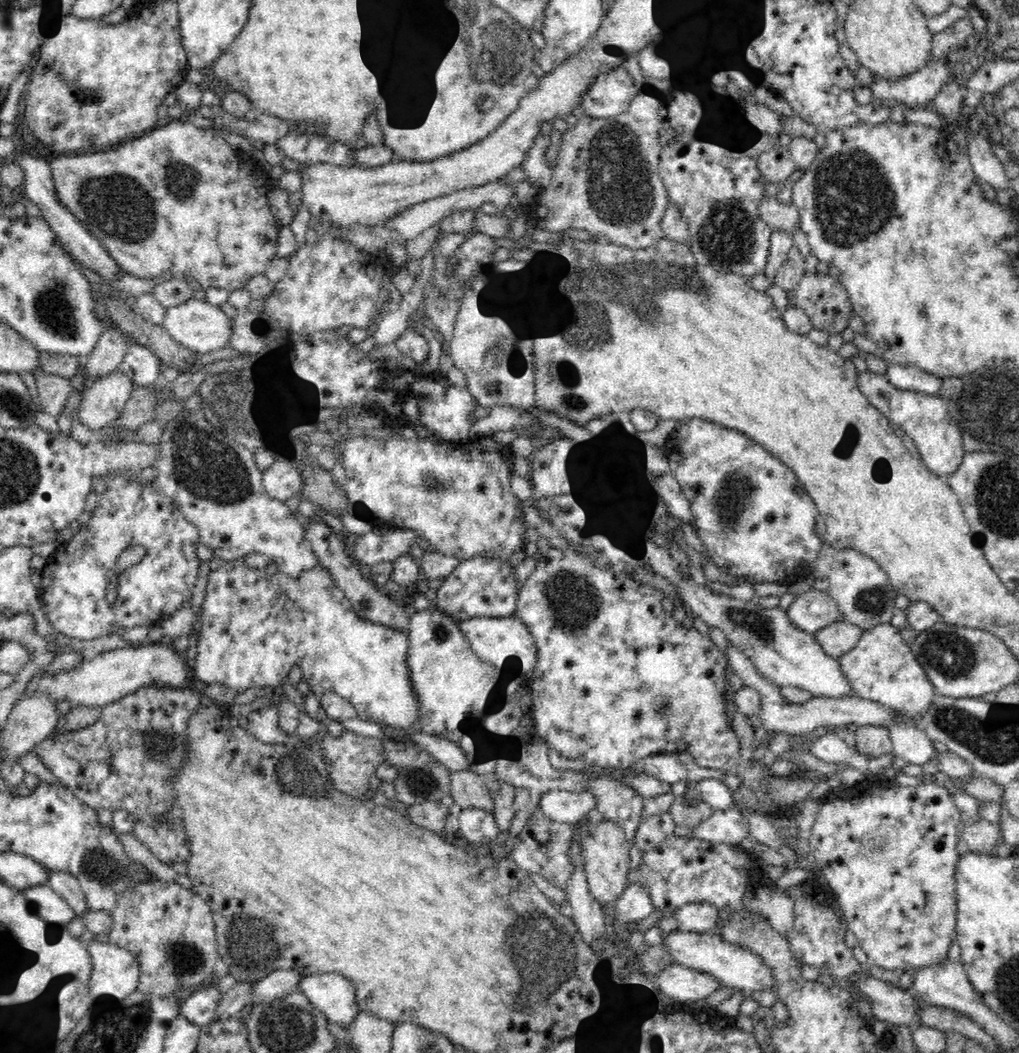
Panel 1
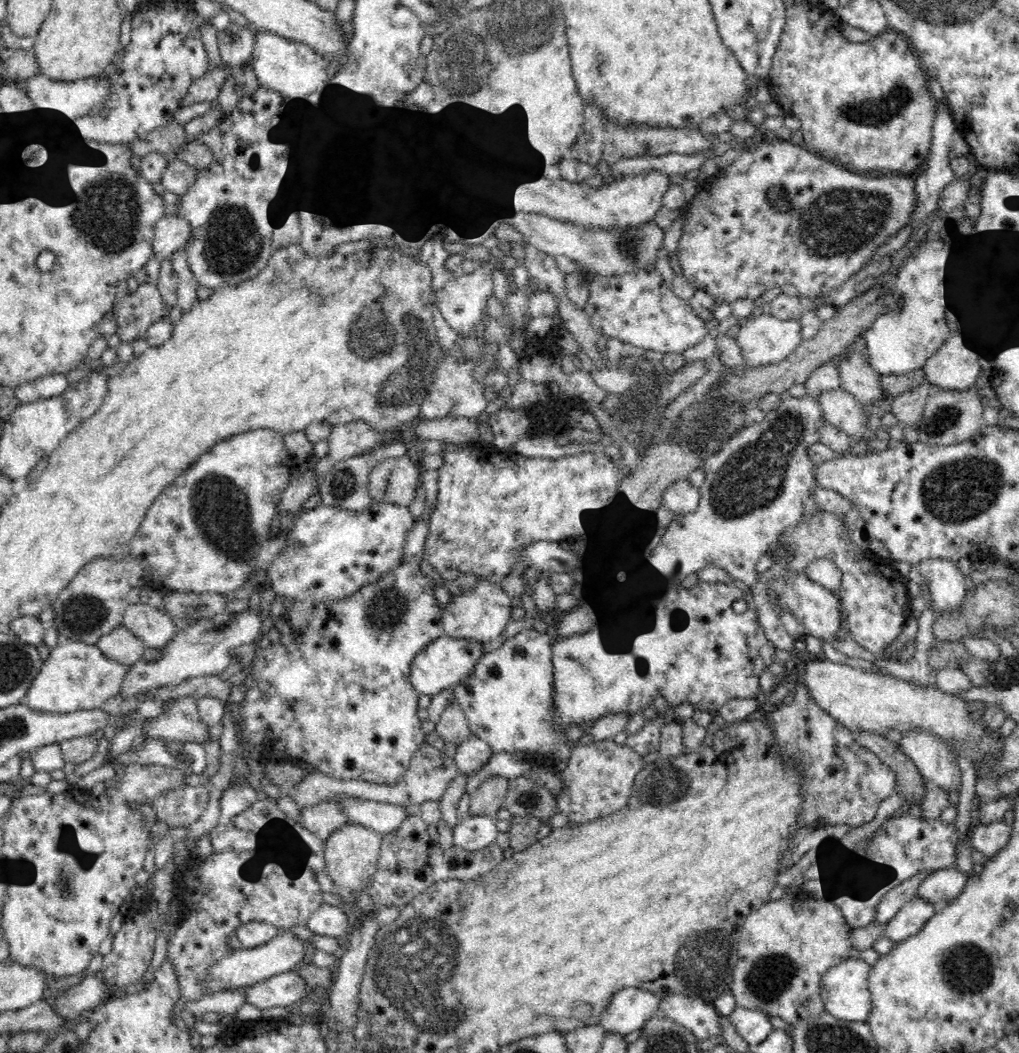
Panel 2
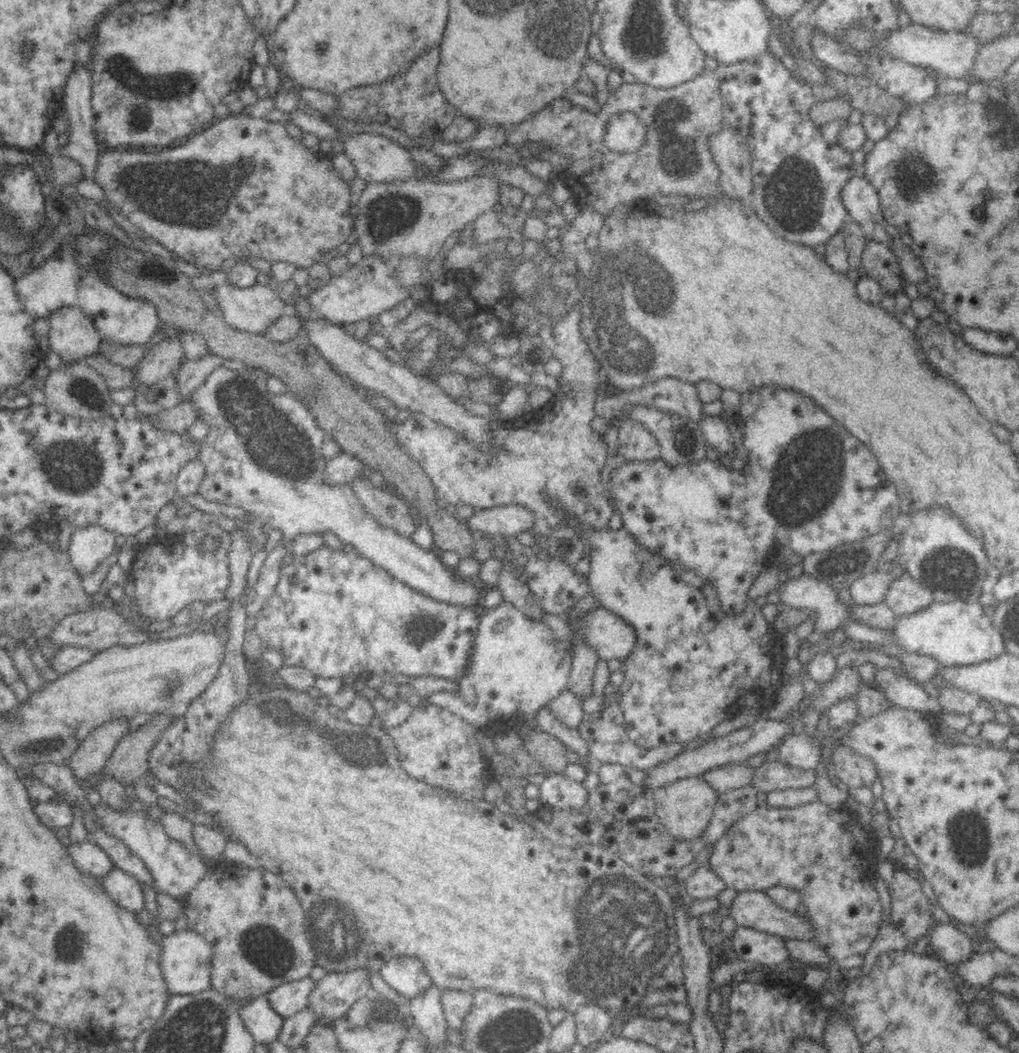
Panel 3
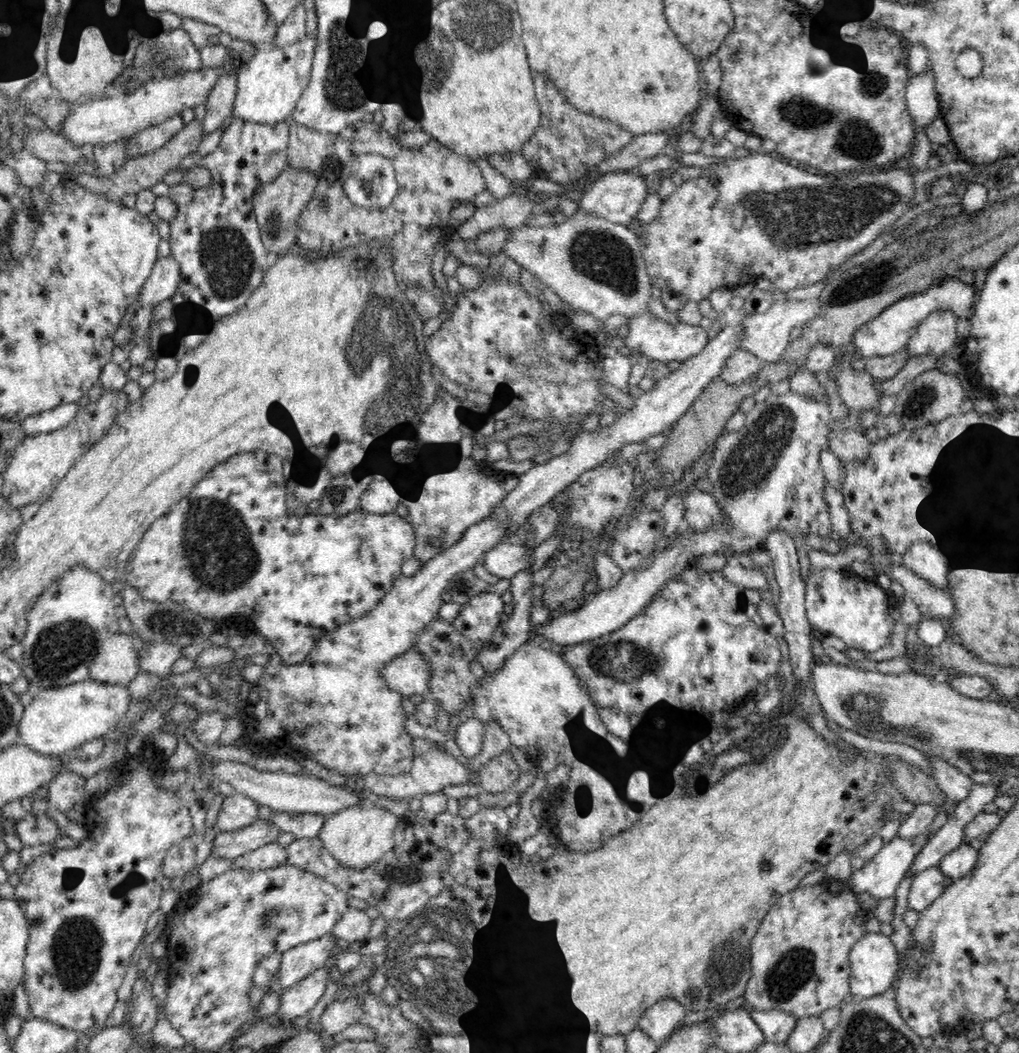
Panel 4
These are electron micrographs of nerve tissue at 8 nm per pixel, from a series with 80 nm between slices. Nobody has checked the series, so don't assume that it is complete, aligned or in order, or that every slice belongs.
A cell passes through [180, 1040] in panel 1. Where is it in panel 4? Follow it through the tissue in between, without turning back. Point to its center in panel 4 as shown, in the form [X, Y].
[808, 1032]

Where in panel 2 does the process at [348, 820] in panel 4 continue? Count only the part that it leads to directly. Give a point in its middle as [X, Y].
[353, 852]

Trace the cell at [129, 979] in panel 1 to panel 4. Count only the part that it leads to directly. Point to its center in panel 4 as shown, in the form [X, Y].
[873, 961]

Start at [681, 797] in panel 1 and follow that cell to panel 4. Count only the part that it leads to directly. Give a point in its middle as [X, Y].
[237, 844]

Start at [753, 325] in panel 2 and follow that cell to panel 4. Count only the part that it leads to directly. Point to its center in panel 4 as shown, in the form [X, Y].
[768, 335]

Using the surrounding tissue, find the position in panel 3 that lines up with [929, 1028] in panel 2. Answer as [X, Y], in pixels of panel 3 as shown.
[112, 1004]

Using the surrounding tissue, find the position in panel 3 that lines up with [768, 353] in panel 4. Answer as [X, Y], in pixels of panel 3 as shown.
[242, 326]

